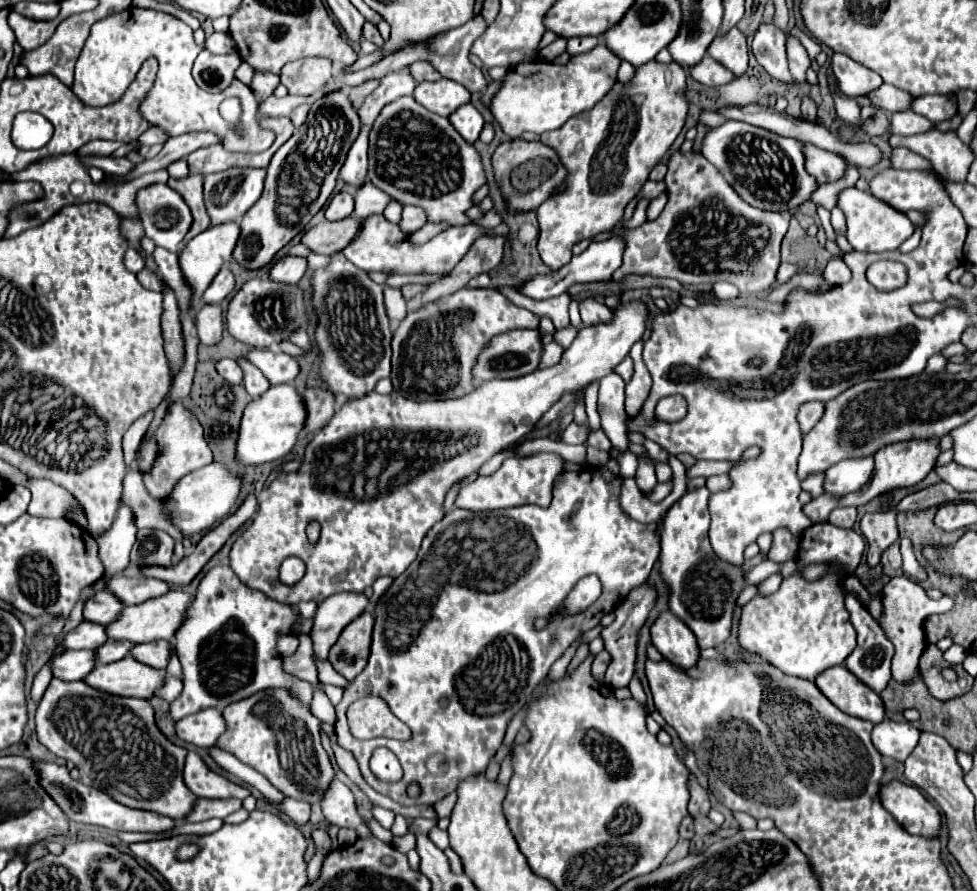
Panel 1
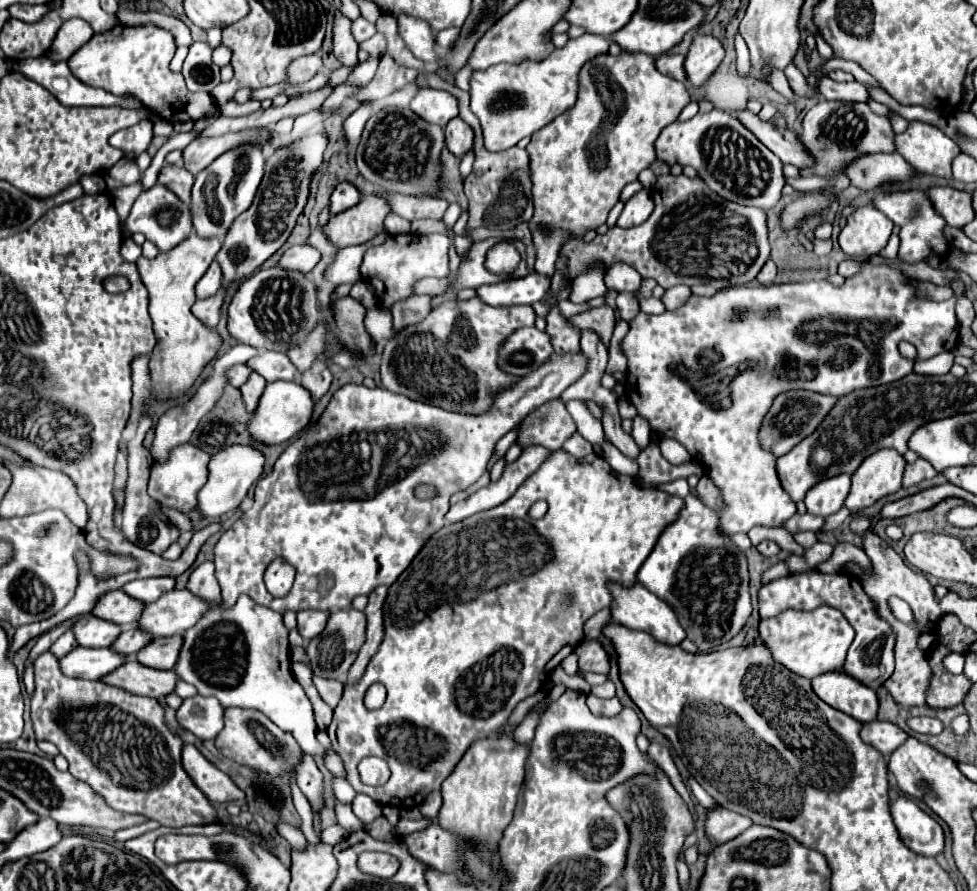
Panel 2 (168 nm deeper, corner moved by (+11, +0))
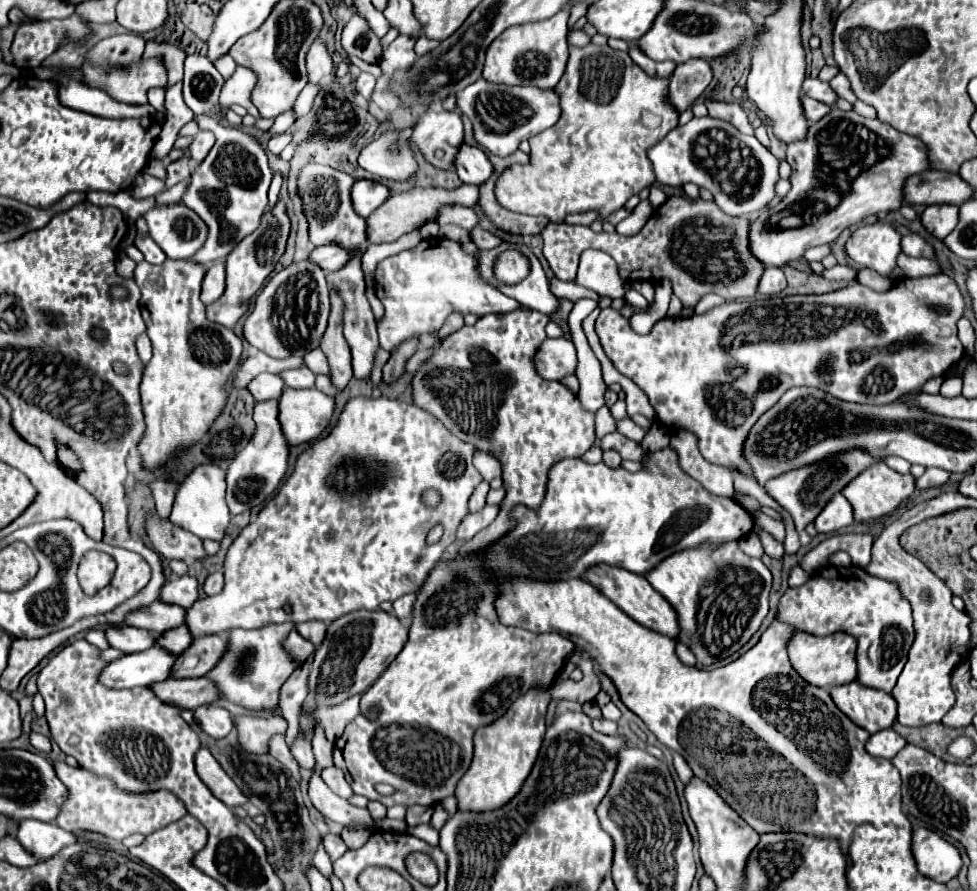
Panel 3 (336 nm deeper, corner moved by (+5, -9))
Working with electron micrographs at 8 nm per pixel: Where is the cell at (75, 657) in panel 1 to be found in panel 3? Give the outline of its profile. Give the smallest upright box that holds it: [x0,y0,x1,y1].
[101,647,177,689]

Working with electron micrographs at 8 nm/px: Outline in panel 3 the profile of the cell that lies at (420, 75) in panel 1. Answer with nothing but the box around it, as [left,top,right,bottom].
[377,35,417,91]

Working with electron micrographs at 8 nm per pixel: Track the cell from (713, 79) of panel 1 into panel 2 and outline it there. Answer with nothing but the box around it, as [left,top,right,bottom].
[657,54,689,84]

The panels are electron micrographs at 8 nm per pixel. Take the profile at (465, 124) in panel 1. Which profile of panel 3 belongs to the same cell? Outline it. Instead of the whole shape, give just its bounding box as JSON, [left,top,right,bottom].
[455,145,493,185]

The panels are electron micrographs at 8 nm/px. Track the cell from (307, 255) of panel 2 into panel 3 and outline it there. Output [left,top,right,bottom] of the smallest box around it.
[309,245,351,271]

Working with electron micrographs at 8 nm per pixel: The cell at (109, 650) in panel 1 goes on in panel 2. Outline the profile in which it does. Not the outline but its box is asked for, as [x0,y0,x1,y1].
[111,628,151,656]

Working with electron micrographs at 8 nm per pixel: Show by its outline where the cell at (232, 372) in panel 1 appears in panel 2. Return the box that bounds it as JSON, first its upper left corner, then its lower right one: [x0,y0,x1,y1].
[229,364,251,386]

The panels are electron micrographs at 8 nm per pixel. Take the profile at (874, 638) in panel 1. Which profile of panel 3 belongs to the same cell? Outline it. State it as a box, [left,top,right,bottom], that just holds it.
[779,565,915,691]

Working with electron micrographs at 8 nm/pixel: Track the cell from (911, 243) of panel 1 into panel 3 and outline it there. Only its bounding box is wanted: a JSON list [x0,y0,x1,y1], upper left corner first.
[897,253,941,277]

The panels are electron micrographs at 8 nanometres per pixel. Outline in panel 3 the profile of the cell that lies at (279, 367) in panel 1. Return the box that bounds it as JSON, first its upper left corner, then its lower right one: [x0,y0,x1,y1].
[281,367,315,389]

